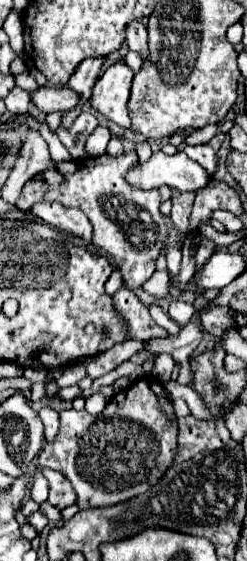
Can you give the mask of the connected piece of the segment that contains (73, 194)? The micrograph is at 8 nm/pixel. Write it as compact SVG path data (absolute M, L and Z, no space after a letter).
M106 153L100 157L72 159L66 163L52 161L46 171L34 175L22 187L22 193L16 199L16 207L28 213L30 207L38 201L58 201L66 207L82 209L94 225L92 243L100 251L108 253L108 257L120 267L126 287L138 289L156 271L156 259L164 249L168 227L158 209L158 189L138 191L122 179L122 171L126 171L126 167L132 167L137 162L138 158L134 153L124 153L118 157L111 157Z

